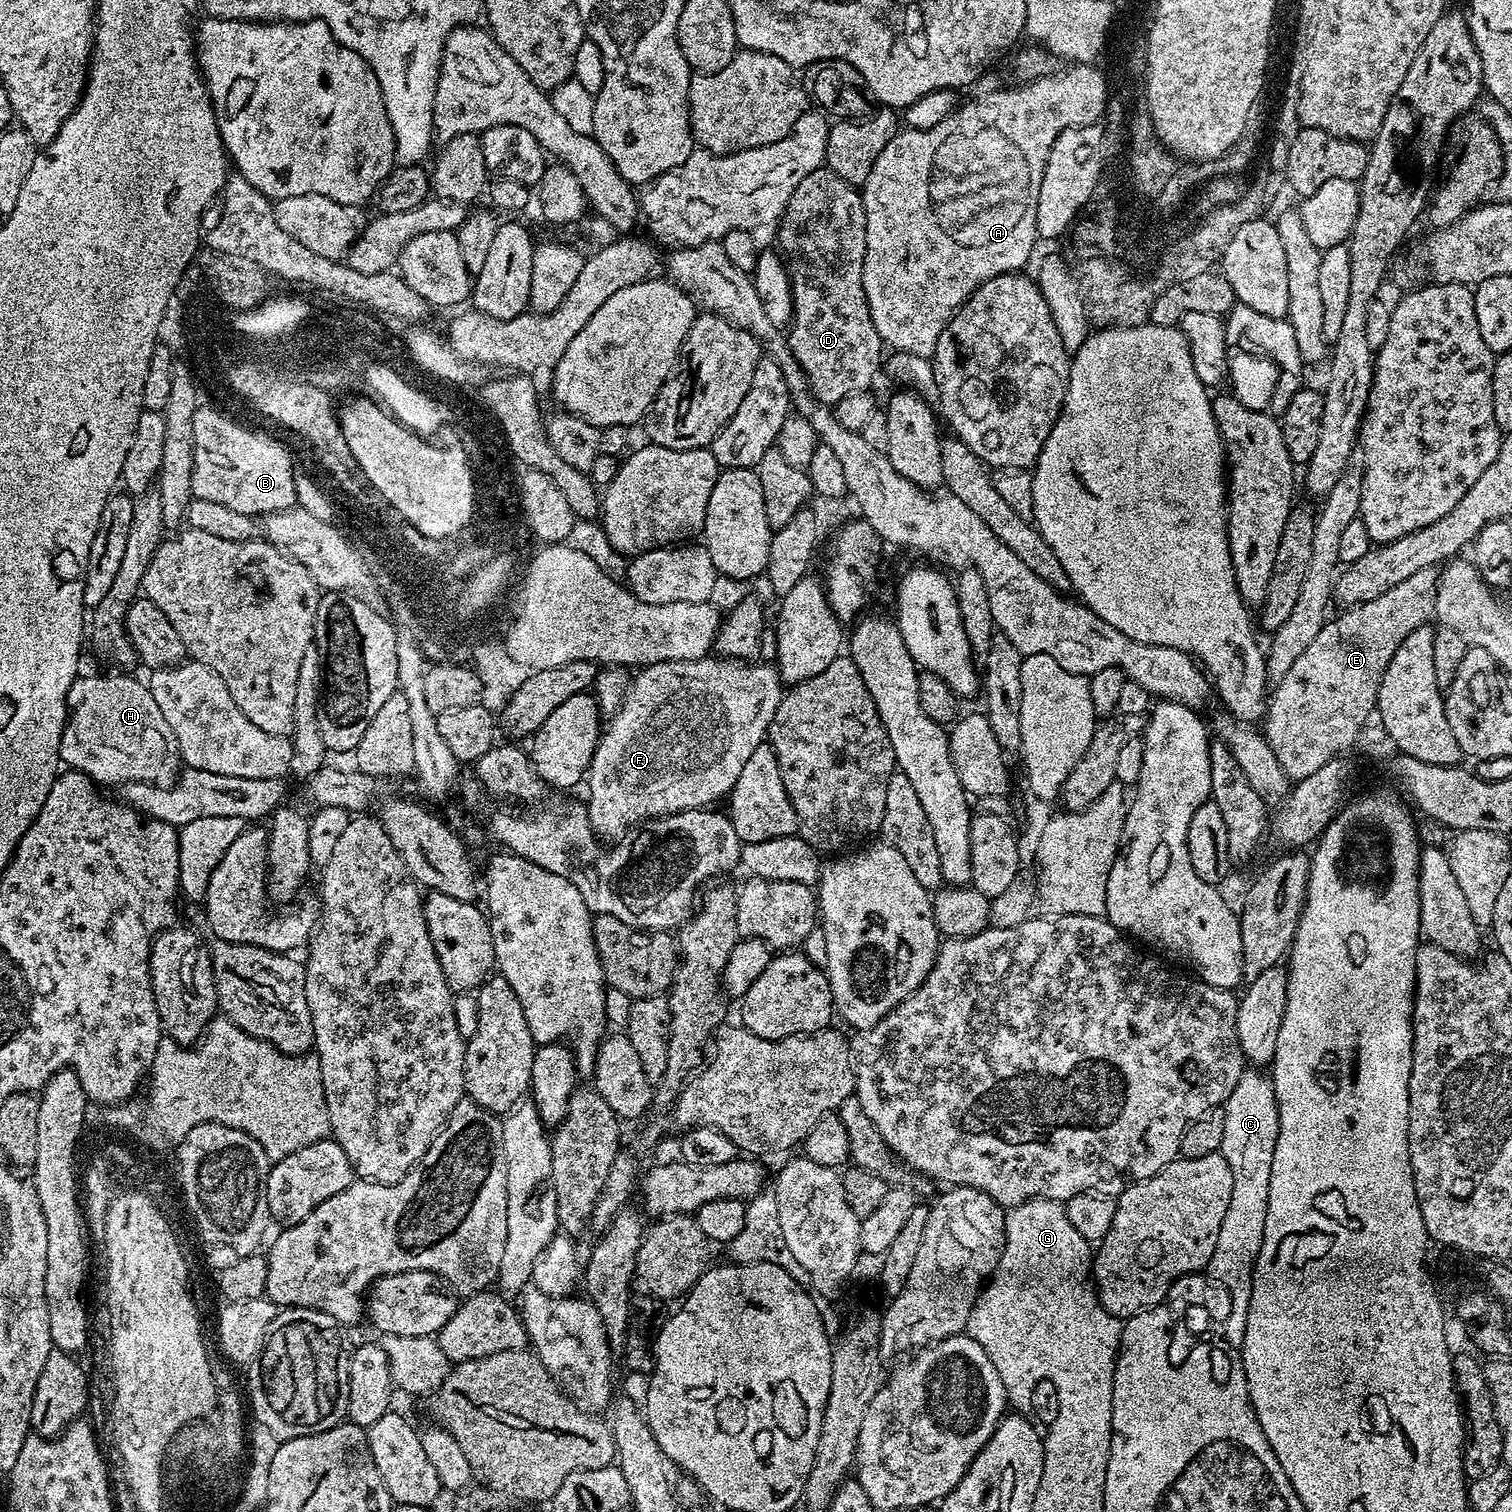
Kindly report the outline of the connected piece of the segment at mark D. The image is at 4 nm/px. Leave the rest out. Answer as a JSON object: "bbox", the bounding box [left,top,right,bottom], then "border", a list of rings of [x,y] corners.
{"bbox":[775,166,882,406],"border":[[[826,166],[820,167],[798,183],[776,229],[775,247],[782,253],[782,263],[788,270],[792,291],[792,318],[786,328],[787,344],[804,372],[811,399],[824,406],[835,406],[842,398],[867,393],[876,371],[880,372],[882,368],[882,341],[874,326],[874,318],[870,318],[870,306],[866,302],[866,290],[862,282],[866,258],[863,195],[857,185],[838,178],[838,174]]]}

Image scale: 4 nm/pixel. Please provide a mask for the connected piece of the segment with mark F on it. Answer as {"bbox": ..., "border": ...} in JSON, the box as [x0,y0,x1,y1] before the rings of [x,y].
{"bbox":[586,658,782,838],"border":[[[705,658],[703,660],[679,660],[678,662],[666,662],[665,664],[649,664],[647,666],[641,667],[640,672],[637,676],[633,675],[631,677],[630,683],[628,685],[627,693],[624,700],[620,704],[620,709],[616,711],[616,715],[611,717],[610,723],[612,724],[603,729],[600,743],[596,746],[596,752],[592,755],[592,765],[588,768],[588,775],[586,777],[586,785],[588,784],[588,800],[586,799],[586,807],[588,810],[588,823],[592,825],[592,831],[596,833],[597,837],[605,838],[604,836],[616,836],[612,838],[620,838],[629,831],[627,830],[631,824],[636,824],[639,820],[645,820],[645,822],[651,821],[653,818],[663,818],[674,812],[695,812],[697,810],[707,809],[715,800],[720,800],[729,795],[734,786],[734,782],[738,778],[738,774],[742,774],[742,766],[746,766],[746,762],[750,758],[750,754],[754,754],[754,750],[759,744],[765,743],[768,727],[770,722],[774,718],[774,710],[778,710],[780,705],[780,698],[782,695],[782,681],[777,669],[773,667],[771,663],[768,662],[729,662],[724,658]]]}

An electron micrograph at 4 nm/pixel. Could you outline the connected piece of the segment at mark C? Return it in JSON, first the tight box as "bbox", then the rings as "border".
{"bbox":[1207,1070,1278,1349],"border":[[[1246,1070],[1238,1078],[1238,1086],[1234,1086],[1234,1090],[1230,1094],[1230,1098],[1225,1100],[1222,1107],[1224,1110],[1224,1117],[1226,1118],[1226,1130],[1222,1130],[1222,1146],[1220,1147],[1220,1155],[1226,1158],[1226,1162],[1230,1166],[1230,1174],[1234,1174],[1234,1190],[1230,1194],[1230,1206],[1226,1209],[1226,1218],[1222,1218],[1222,1230],[1218,1230],[1218,1243],[1214,1246],[1214,1254],[1210,1258],[1207,1271],[1215,1280],[1222,1282],[1222,1286],[1226,1286],[1226,1290],[1230,1294],[1230,1318],[1226,1318],[1226,1322],[1222,1326],[1224,1332],[1223,1343],[1229,1349],[1239,1349],[1240,1344],[1244,1340],[1246,1334],[1246,1314],[1250,1306],[1250,1290],[1252,1289],[1252,1275],[1254,1274],[1254,1266],[1258,1258],[1258,1250],[1262,1250],[1262,1234],[1266,1226],[1266,1202],[1268,1201],[1268,1187],[1270,1186],[1270,1162],[1274,1158],[1274,1142],[1278,1136],[1278,1108],[1276,1106],[1276,1099],[1274,1098],[1274,1090],[1272,1089],[1271,1079],[1267,1075],[1264,1076],[1260,1070]]]}

